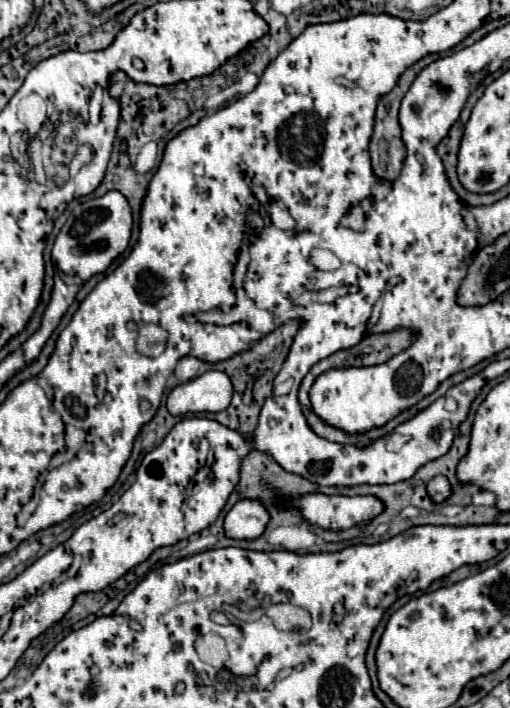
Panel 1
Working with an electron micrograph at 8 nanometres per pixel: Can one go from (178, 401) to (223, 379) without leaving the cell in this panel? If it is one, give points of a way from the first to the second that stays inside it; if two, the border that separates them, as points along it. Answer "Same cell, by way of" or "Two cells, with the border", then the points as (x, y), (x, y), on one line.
Same cell, by way of (200, 388)

